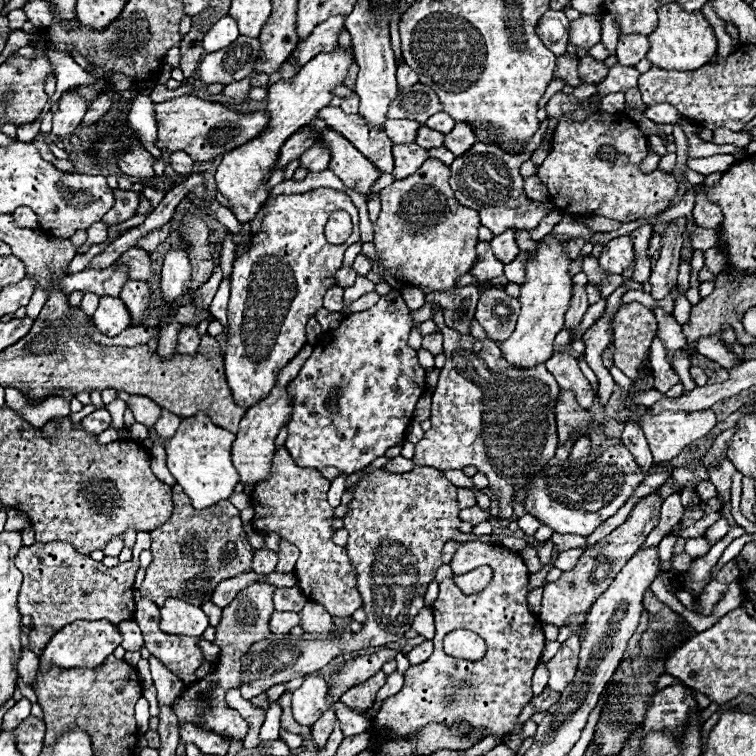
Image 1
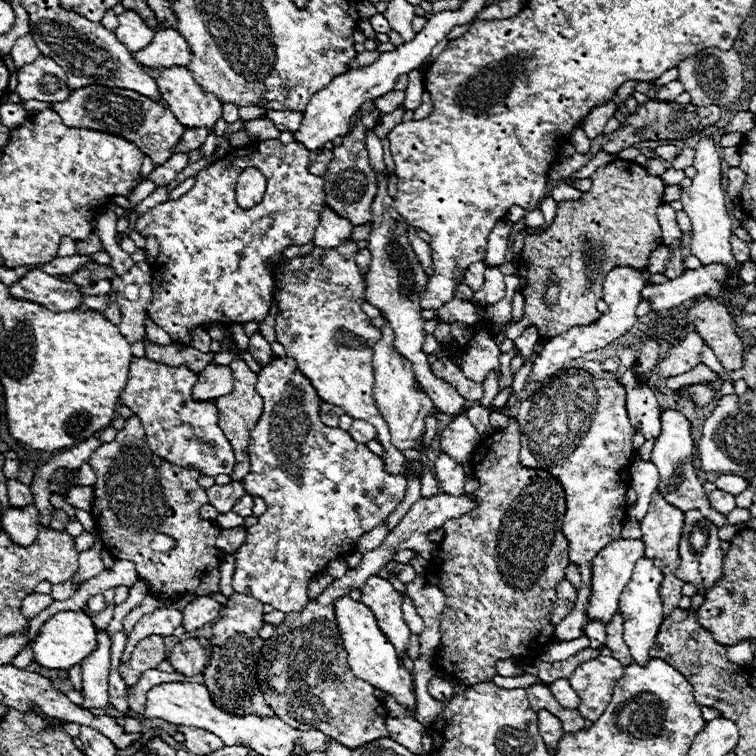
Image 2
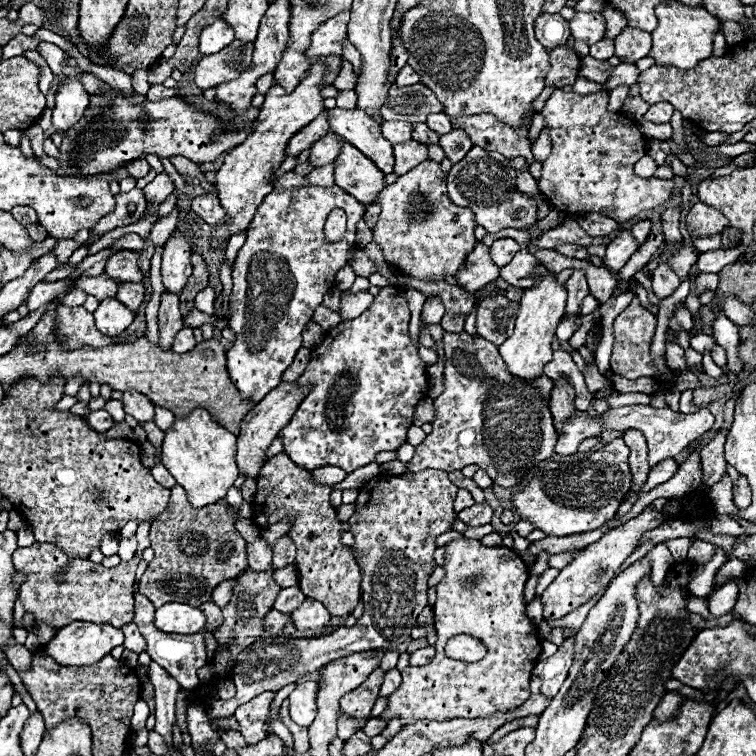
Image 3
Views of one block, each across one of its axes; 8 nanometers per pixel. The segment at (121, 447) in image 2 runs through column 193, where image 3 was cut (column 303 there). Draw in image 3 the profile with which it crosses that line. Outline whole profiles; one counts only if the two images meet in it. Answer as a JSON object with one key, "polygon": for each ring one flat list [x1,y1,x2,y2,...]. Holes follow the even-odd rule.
{"polygon":[[284,452,272,456,258,476,258,490,252,500,252,518,260,528,268,528,282,518,292,518,292,526,286,532,298,548,296,570,300,576,300,588,308,598,322,602,330,616,348,616,360,602,360,568,348,546,340,544,342,526,336,518,336,510,330,506,330,484,318,484,310,470,296,466]]}

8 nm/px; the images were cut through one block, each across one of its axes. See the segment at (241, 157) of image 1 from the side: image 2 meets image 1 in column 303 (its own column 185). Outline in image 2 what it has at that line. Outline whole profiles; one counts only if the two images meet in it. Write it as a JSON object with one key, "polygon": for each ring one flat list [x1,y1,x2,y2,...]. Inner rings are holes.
{"polygon":[[186,66,162,70,156,82,162,100,182,126,214,130,216,120,222,118,222,102,214,94,202,92]]}

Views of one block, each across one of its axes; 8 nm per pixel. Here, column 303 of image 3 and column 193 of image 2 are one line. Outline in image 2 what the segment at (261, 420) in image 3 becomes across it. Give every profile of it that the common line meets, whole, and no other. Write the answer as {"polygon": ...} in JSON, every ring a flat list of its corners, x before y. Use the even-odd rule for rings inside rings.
{"polygon":[[210,364,198,376,198,380,192,388,192,398,198,402,216,400,216,398,220,398,232,390,232,382,234,382,234,378,232,378,228,366]]}

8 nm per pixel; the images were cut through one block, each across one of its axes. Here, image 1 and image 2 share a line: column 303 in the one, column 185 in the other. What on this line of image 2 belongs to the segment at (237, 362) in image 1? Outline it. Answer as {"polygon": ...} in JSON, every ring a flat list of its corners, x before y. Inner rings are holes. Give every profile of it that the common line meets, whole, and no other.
{"polygon":[[264,140,248,144,246,148,232,150,224,160,214,162,196,174,196,184,176,202,162,202,150,208,136,220,136,230,142,236,156,236,160,244,160,254,152,270,152,302,146,308,146,318,166,330,172,342,190,346,190,332,196,328,210,326,230,326,246,322,262,322,272,306,274,280,268,268,268,260,278,260,278,256,288,246,302,246,312,242,314,230,324,210,324,178,308,172,308,148,300,142,280,144,278,140],[246,168,260,170,266,180,266,194,260,204,252,210,242,210,234,200,234,190,238,182,238,172]]}

